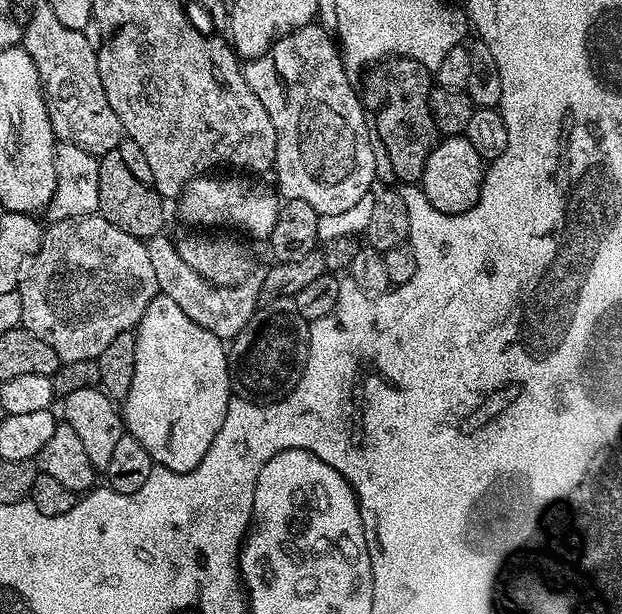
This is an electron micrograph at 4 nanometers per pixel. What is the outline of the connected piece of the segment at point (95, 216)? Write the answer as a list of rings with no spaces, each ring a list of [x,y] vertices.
[[[94,212],[81,217],[53,221],[43,230],[40,249],[27,262],[26,268],[19,278],[18,292],[22,299],[20,325],[29,329],[34,335],[38,335],[38,339],[50,343],[50,347],[54,347],[54,351],[60,356],[61,362],[65,363],[74,360],[96,360],[102,355],[102,351],[106,351],[106,347],[112,342],[114,335],[133,332],[136,326],[140,324],[146,307],[150,307],[150,303],[160,293],[160,288],[158,287],[158,278],[154,276],[154,266],[150,263],[150,251],[147,244],[139,237],[126,235],[126,231],[122,231],[122,227],[114,227],[114,223],[110,223],[105,217],[100,216],[99,212]]]

